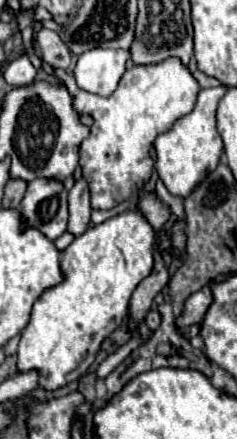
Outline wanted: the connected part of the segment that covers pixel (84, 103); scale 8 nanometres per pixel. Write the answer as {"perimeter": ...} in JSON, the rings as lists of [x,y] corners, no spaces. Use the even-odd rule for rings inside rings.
{"perimeter":[[[166,59],[166,63],[158,63],[154,67],[128,69],[114,95],[100,97],[82,91],[66,71],[56,69],[54,73],[66,83],[74,101],[74,111],[94,119],[90,137],[80,145],[80,167],[90,189],[92,209],[112,209],[122,201],[130,201],[152,177],[154,159],[150,149],[156,137],[172,129],[178,119],[194,109],[196,95],[200,91],[196,79],[190,75],[188,67],[178,63],[178,59]]]}

